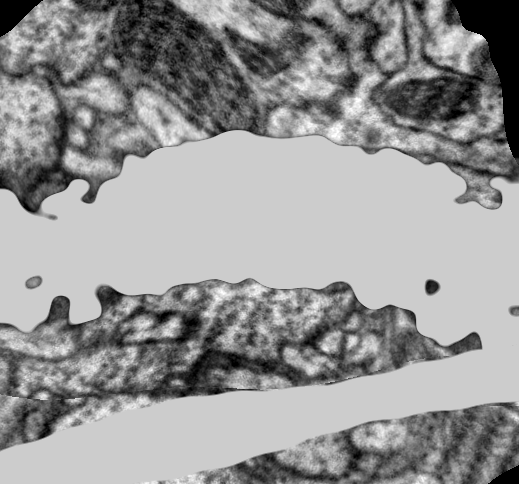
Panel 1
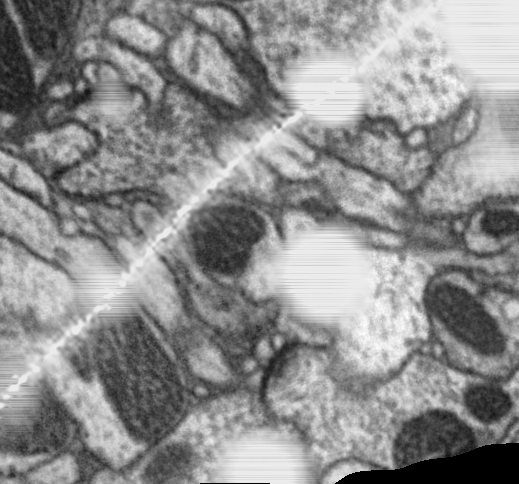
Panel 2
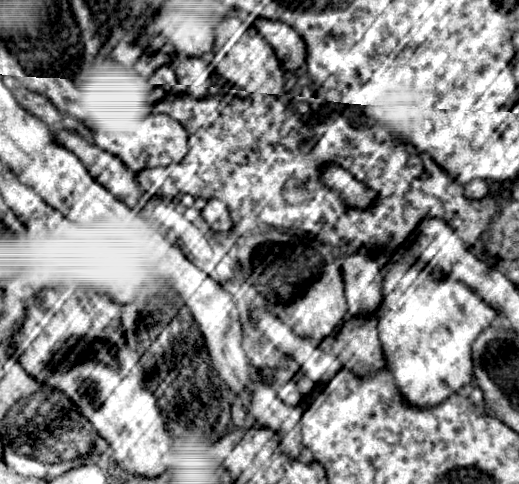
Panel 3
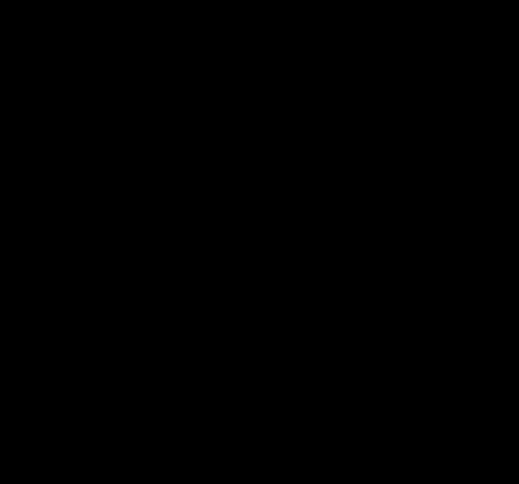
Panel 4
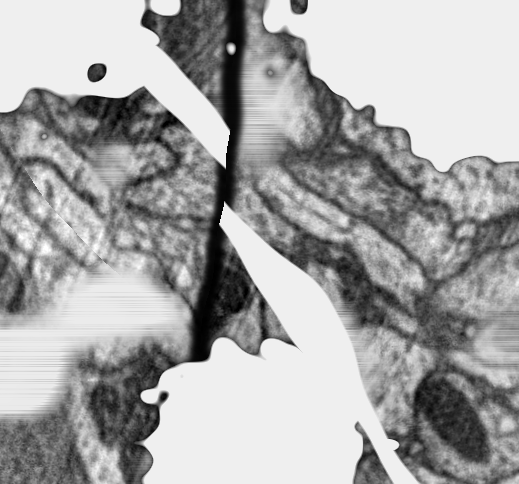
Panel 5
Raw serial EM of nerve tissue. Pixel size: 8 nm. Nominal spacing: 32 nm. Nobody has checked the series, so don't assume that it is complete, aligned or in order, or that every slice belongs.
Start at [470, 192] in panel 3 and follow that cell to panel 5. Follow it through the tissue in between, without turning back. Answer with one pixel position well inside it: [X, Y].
[468, 230]

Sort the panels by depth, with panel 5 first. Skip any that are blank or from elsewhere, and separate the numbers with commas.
5, 2, 1, 3

